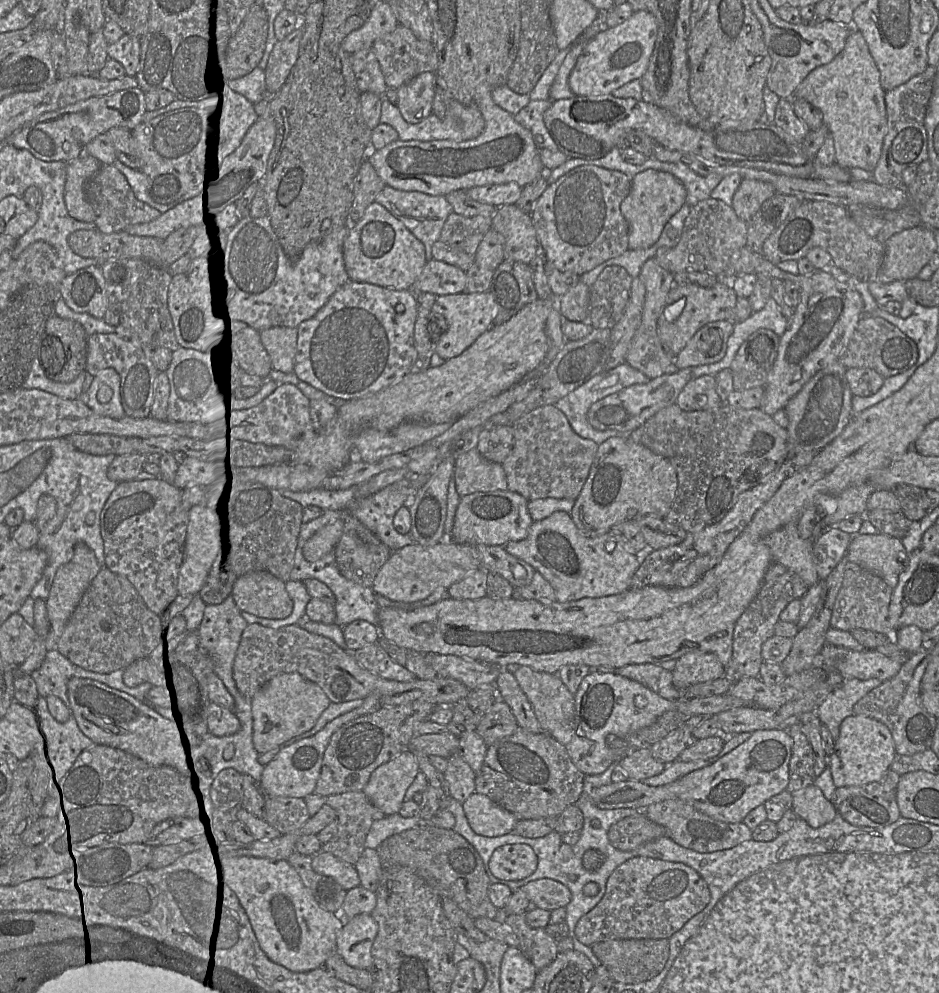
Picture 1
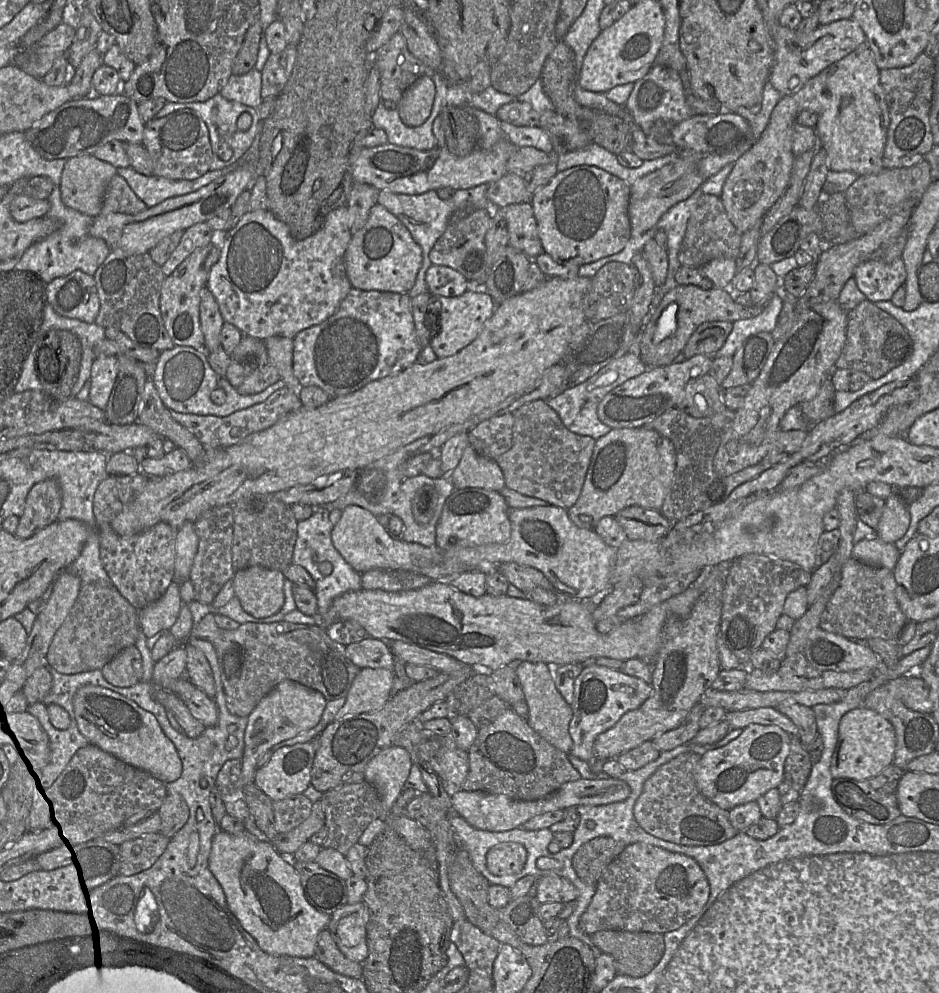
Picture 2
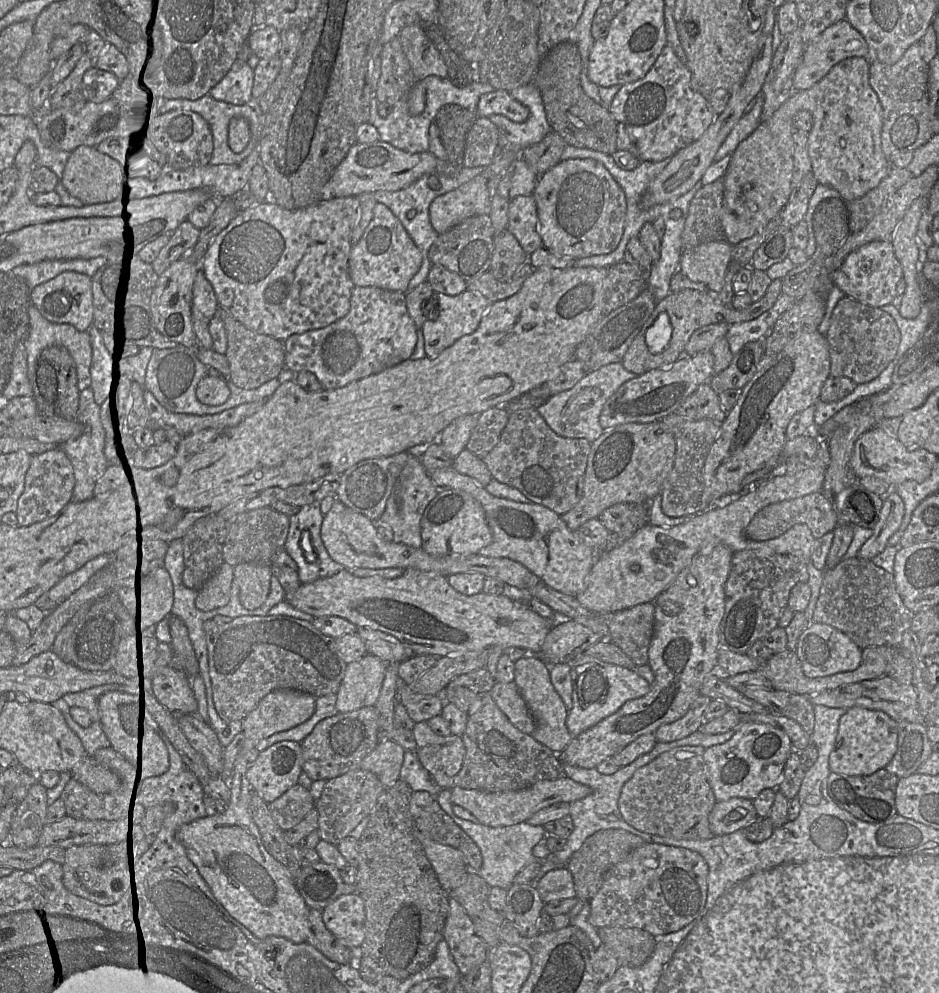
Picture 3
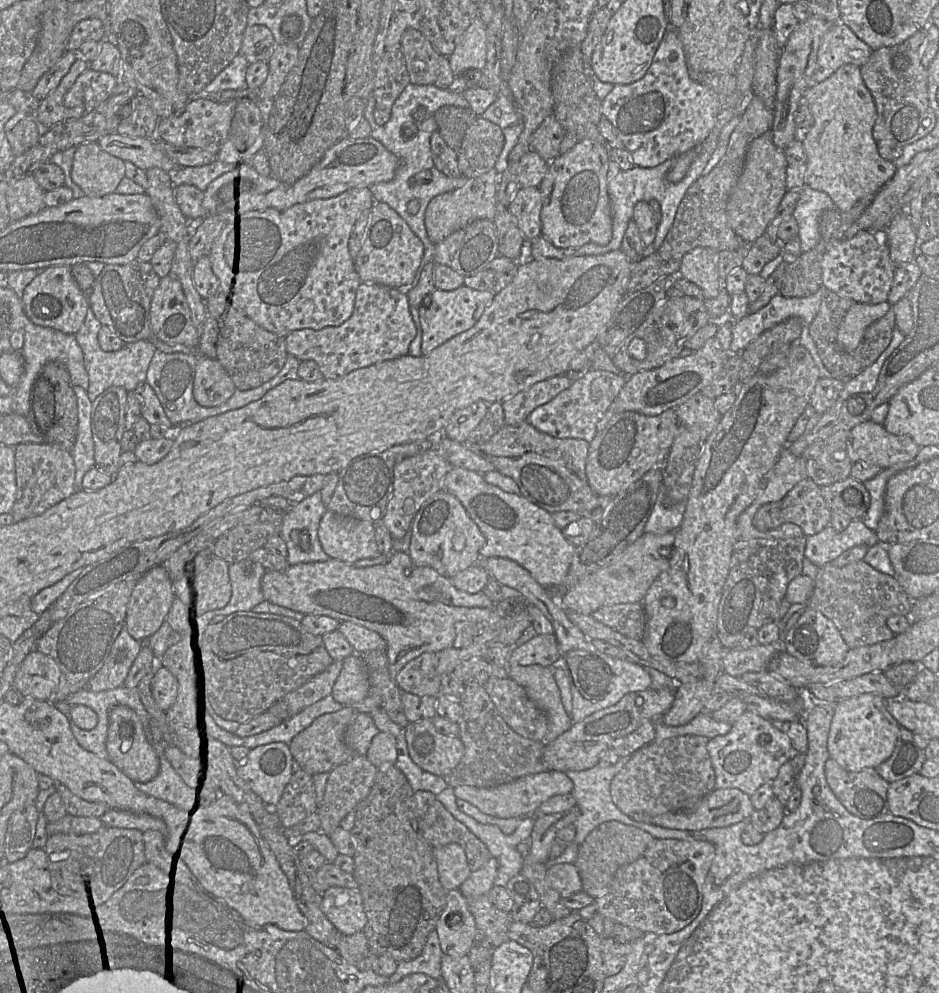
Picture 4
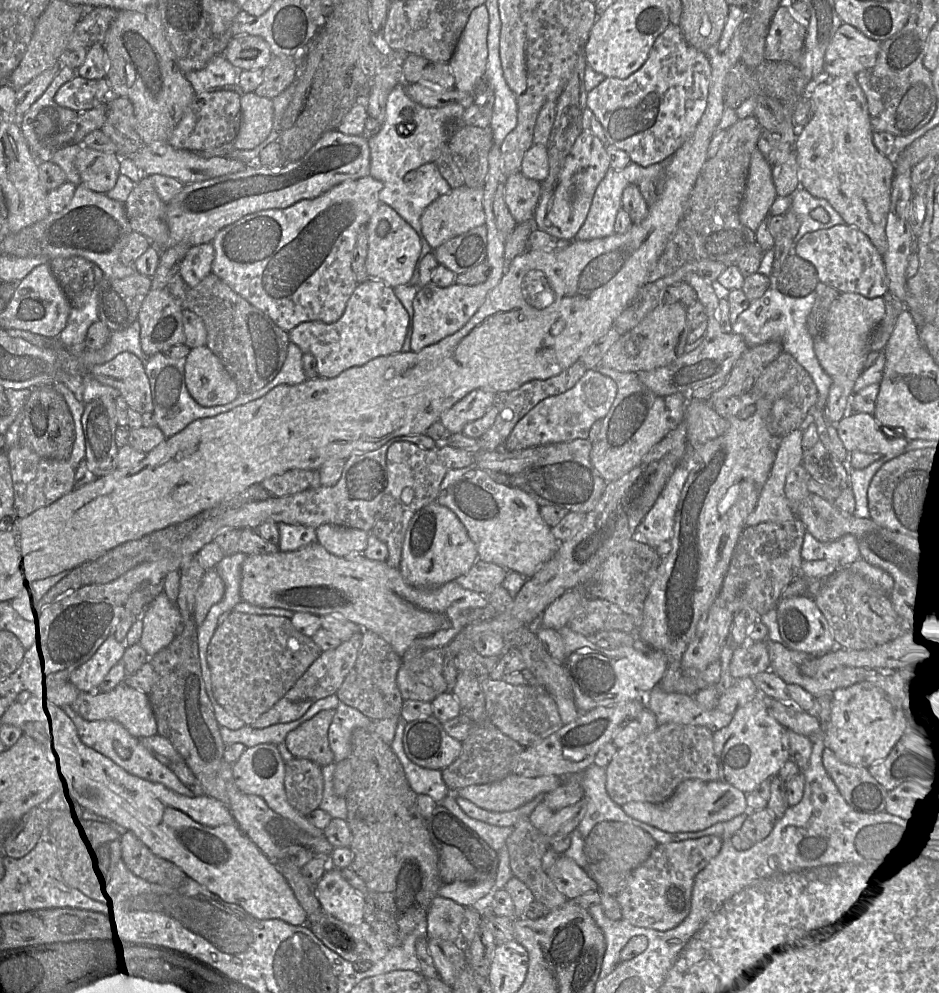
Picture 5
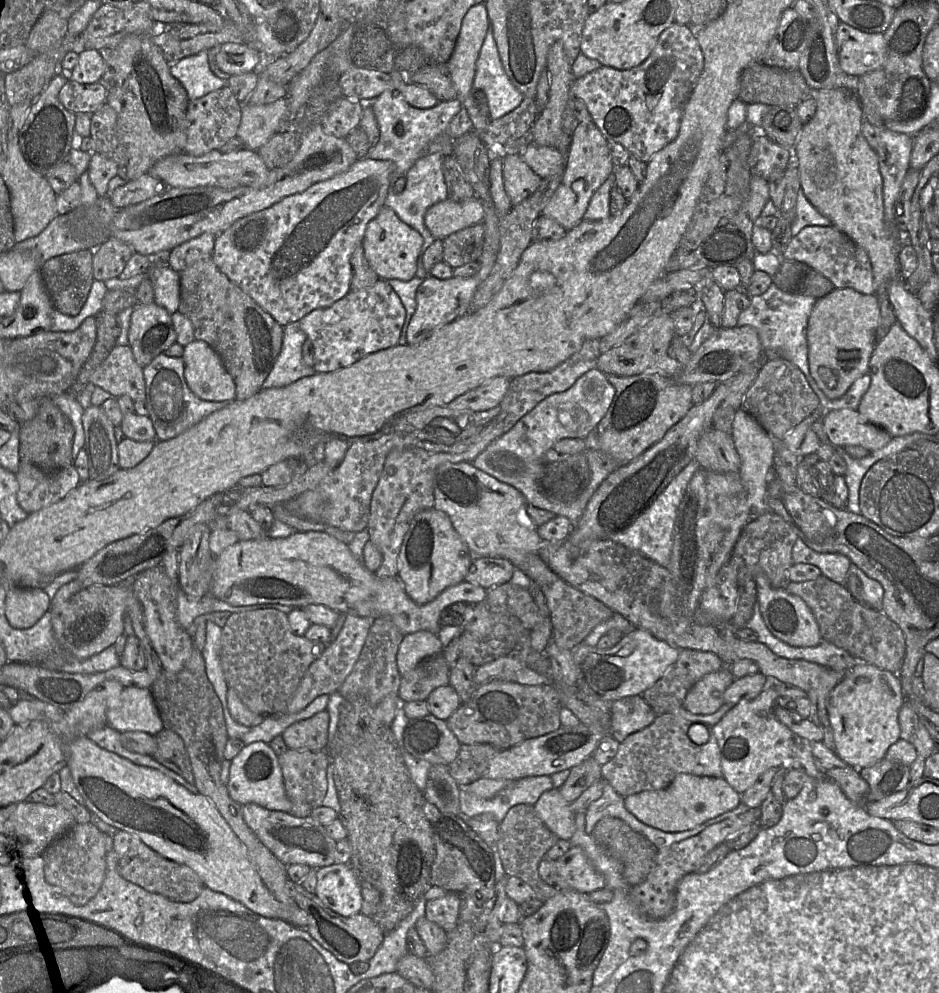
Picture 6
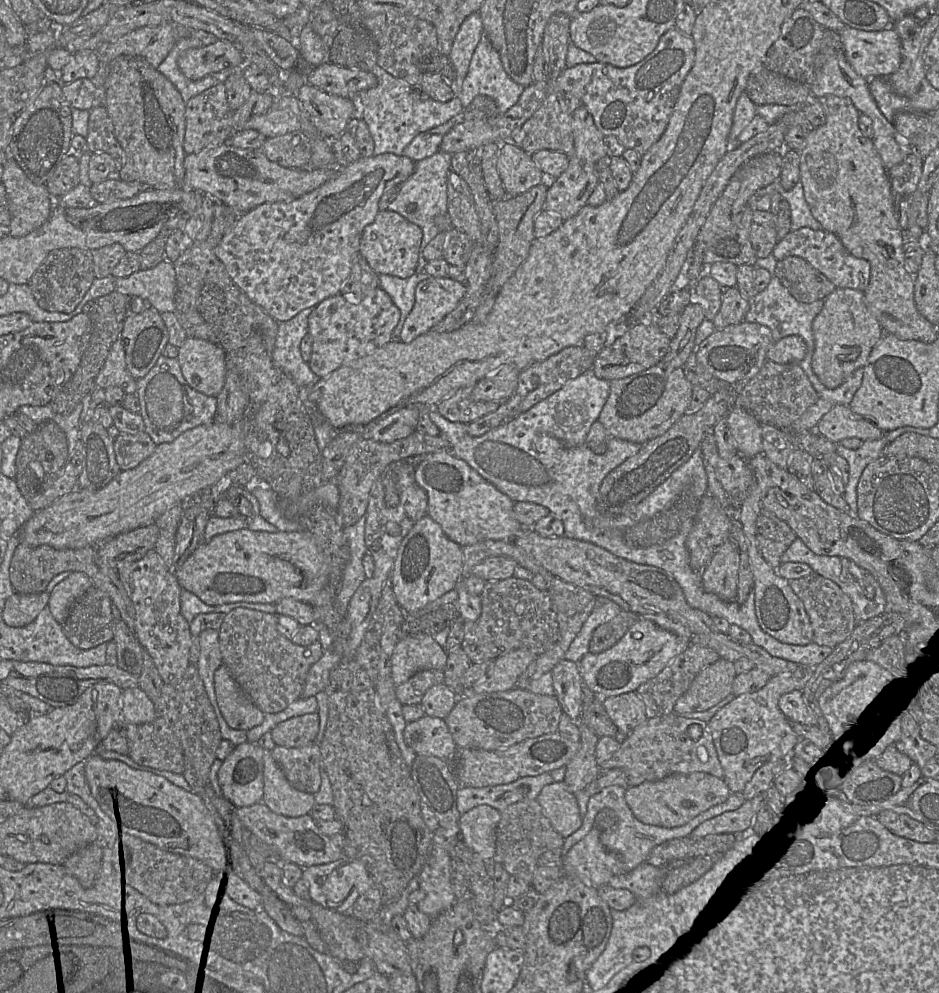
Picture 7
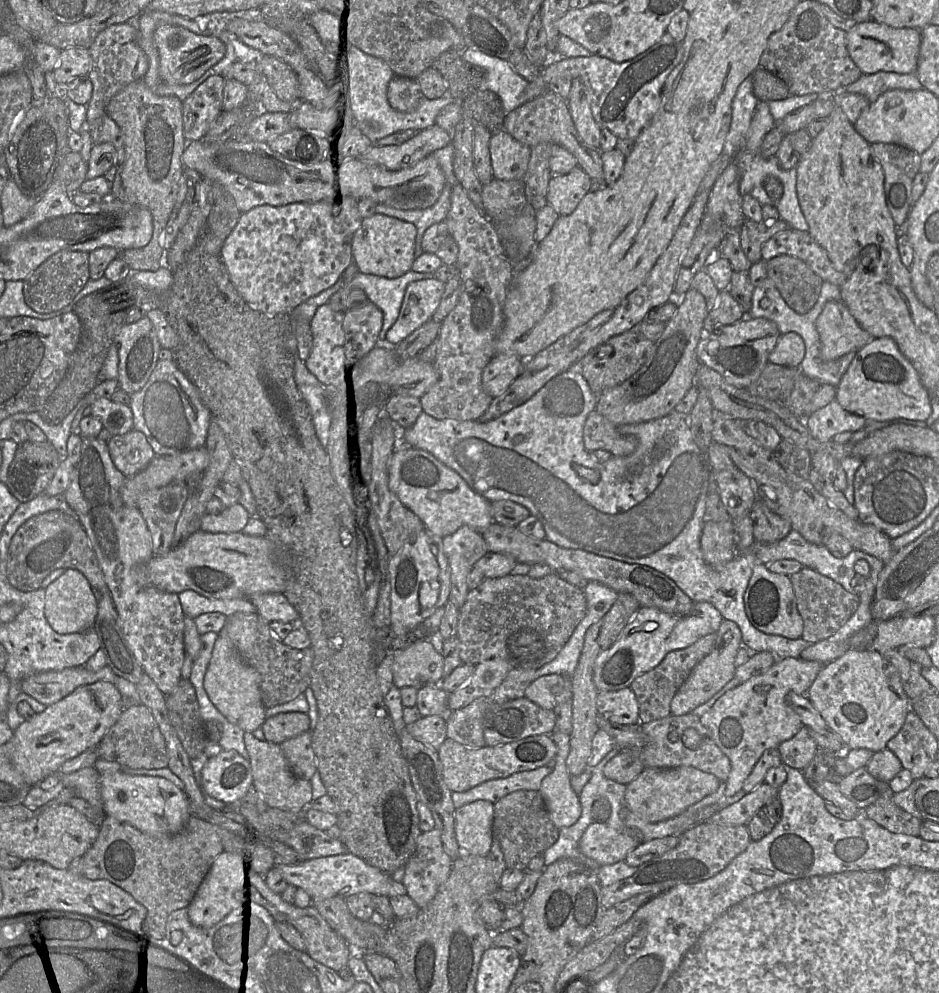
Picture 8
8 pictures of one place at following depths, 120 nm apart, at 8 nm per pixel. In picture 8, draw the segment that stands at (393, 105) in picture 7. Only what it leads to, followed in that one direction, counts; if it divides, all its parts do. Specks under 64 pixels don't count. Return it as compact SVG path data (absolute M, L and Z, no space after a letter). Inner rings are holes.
M347 40L349 49L349 90L353 106L359 114L359 130L374 144L379 139L402 131L422 131L435 125L440 111L456 101L447 92L439 99L429 100L422 97L418 107L412 112L393 109L387 99L389 82L396 74L380 58L362 52L352 40Z

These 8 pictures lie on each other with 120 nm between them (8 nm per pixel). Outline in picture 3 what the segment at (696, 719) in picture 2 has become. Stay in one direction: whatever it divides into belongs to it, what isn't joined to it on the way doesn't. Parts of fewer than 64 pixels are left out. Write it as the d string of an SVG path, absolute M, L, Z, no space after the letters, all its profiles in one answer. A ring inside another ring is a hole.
M700 695L681 719L660 726L655 732L657 743L680 740L698 731L703 724L703 714L710 701L707 696Z

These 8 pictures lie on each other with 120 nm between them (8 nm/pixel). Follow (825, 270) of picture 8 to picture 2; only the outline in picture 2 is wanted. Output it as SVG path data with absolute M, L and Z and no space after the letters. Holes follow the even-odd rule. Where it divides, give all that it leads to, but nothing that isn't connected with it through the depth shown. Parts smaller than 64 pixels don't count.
M901 257L891 263L874 259L860 264L853 278L866 300L872 303L890 301L895 291L905 284L906 269Z

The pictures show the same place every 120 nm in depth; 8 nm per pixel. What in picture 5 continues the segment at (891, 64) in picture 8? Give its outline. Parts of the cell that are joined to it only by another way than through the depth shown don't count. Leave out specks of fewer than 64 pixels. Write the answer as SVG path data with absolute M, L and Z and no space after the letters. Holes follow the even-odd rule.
M841 23L830 40L824 55L826 78L843 74L856 75L875 64L880 43L868 38L852 25Z

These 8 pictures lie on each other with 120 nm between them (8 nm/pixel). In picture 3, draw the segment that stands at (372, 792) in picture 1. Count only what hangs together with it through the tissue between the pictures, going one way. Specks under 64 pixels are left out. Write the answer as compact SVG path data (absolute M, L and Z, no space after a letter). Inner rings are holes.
M391 739L380 741L361 762L360 768L375 774L384 788L389 788L400 778L405 751L401 745Z

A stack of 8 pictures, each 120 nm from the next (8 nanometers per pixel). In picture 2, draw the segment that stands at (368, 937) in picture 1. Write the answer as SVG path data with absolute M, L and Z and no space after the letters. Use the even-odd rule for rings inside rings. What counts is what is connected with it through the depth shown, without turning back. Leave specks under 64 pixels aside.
M364 901L347 903L330 915L327 927L341 952L361 964L368 955L368 919L369 910Z

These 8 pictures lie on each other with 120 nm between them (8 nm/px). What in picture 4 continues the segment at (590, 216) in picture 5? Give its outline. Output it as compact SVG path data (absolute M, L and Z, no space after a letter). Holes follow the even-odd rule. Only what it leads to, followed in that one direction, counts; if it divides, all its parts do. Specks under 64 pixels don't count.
M717 126L714 127L708 137L691 150L694 151L693 162L686 176L677 183L670 183L666 179L666 174L676 162L677 157L667 159L655 167L644 168L634 165L633 168L629 170L622 170L617 163L610 159L608 162L607 189L611 204L612 238L607 245L587 243L580 248L577 248L573 256L601 255L610 251L621 249L622 240L628 223L633 220L635 205L640 201L649 203L650 200L656 200L659 203L662 212L662 219L657 227L653 245L646 248L646 255L656 251L663 244L669 230L671 229L677 209L687 190L702 175L708 160L717 147L720 131L721 130L717 130Z

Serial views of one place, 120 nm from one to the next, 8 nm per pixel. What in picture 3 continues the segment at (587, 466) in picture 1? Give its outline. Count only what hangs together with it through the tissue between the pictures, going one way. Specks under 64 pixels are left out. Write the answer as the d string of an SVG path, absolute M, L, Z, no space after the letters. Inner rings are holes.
M529 408L509 414L498 444L482 459L497 481L516 488L532 503L545 506L561 516L576 506L582 498L590 451L591 443L586 439L564 438L557 435L537 412L537 409Z

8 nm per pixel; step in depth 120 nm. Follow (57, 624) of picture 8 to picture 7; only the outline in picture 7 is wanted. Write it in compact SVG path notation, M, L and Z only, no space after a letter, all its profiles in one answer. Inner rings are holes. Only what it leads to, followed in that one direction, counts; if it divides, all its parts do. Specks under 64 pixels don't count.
M71 572L49 595L48 607L53 618L62 624L73 604L92 586L92 580L85 573Z

